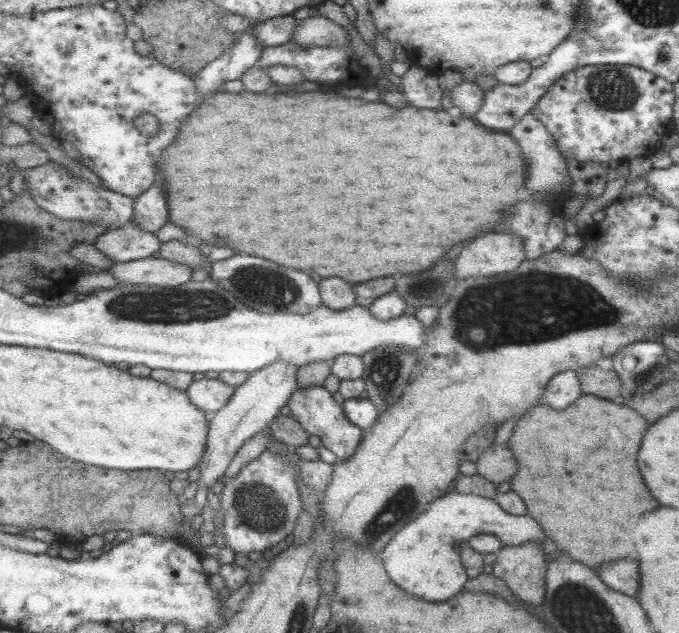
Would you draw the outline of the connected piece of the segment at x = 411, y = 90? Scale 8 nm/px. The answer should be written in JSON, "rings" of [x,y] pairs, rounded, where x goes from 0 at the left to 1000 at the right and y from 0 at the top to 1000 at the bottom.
{"rings":[[[607,100],[583,130],[592,136],[592,148],[602,166],[611,171],[647,172],[651,141],[644,125],[629,107]]]}

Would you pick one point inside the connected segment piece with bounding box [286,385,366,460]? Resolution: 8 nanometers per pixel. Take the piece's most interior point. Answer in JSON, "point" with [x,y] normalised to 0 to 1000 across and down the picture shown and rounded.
{"point":[462,643]}

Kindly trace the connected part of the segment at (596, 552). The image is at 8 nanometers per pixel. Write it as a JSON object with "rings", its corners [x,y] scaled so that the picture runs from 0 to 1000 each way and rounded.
{"rings":[[[856,621],[853,629],[838,638],[835,645],[829,648],[814,648],[809,645],[806,638],[797,637],[782,645],[778,645],[772,654],[763,657],[761,667],[758,667],[754,676],[745,706],[754,714],[760,725],[761,742],[756,755],[750,758],[751,774],[761,779],[770,790],[770,796],[775,798],[775,810],[782,820],[788,820],[794,834],[800,836],[800,842],[806,852],[811,852],[820,861],[822,870],[832,872],[844,885],[851,886],[872,899],[881,899],[885,891],[891,888],[903,888],[903,882],[920,882],[920,878],[929,878],[929,882],[938,882],[935,872],[912,872],[912,853],[923,853],[923,840],[929,840],[929,821],[935,821],[941,812],[947,809],[956,809],[956,806],[965,806],[971,796],[962,790],[962,784],[956,780],[956,774],[950,771],[944,752],[941,752],[941,742],[935,736],[935,717],[938,717],[938,708],[941,708],[941,698],[947,692],[947,682],[953,679],[953,667],[929,645],[923,641],[912,641],[912,638],[903,638],[897,632],[885,632],[879,626],[870,626]]]}

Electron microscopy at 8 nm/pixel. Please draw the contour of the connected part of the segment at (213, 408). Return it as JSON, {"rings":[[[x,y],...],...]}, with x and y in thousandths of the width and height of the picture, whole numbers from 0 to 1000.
{"rings":[[[330,596],[318,599],[297,597],[284,602],[274,616],[280,630],[309,656],[331,643],[345,626],[348,611],[343,607],[334,607]]]}

